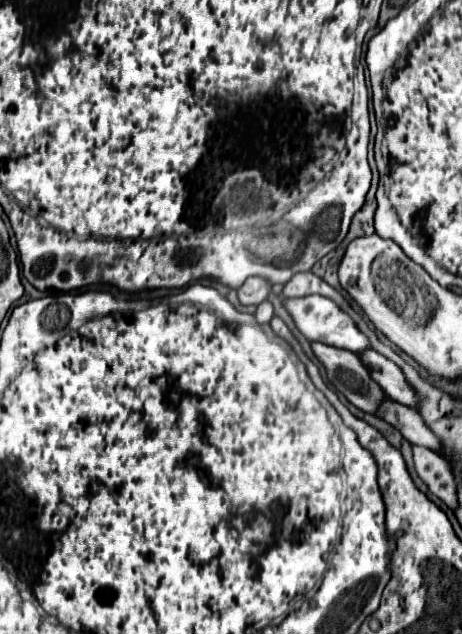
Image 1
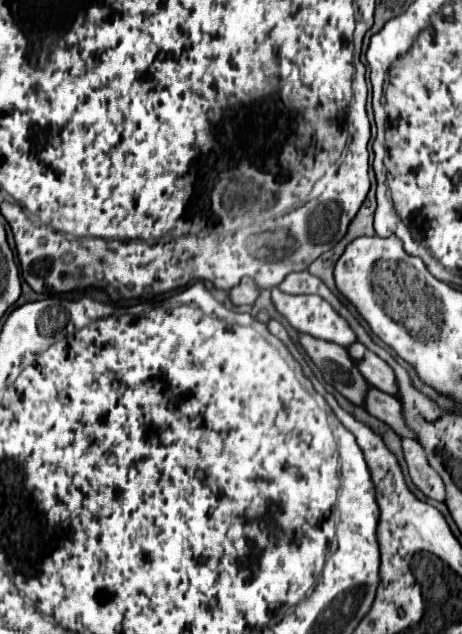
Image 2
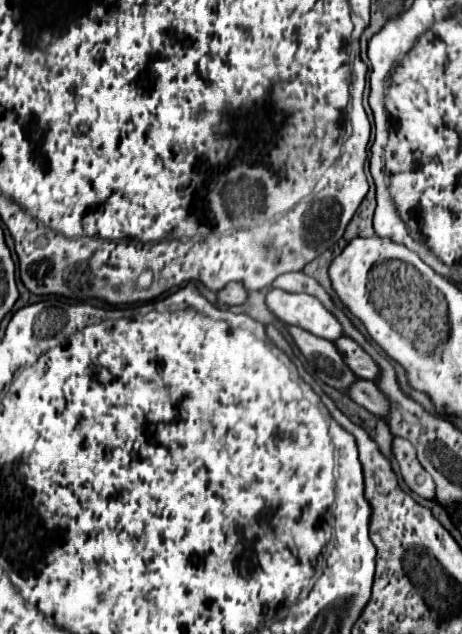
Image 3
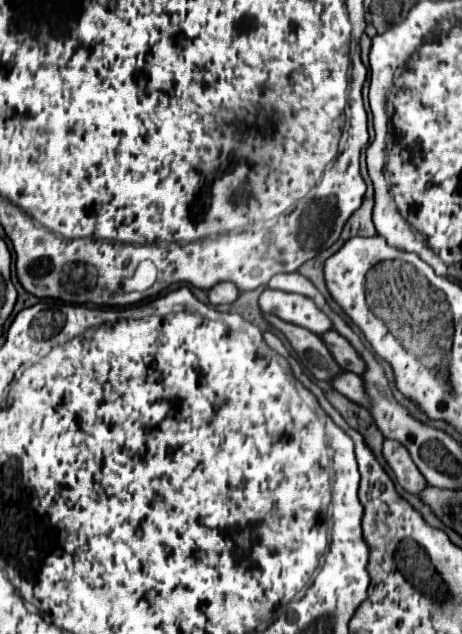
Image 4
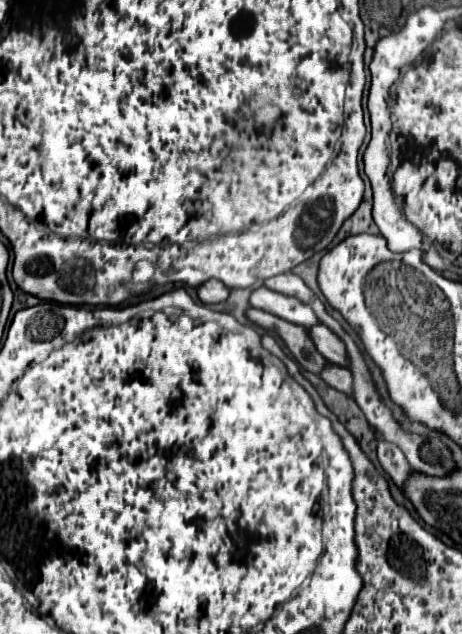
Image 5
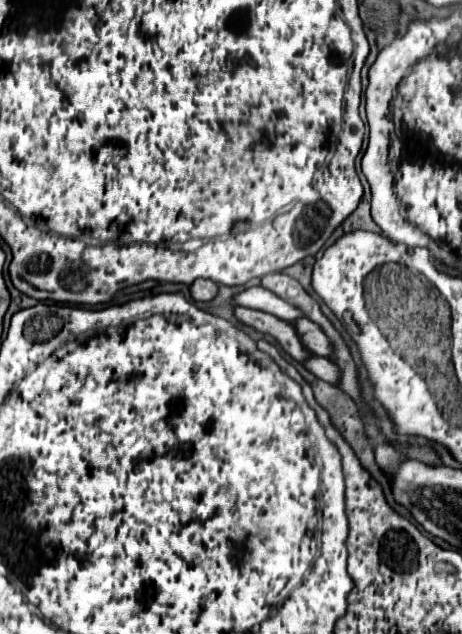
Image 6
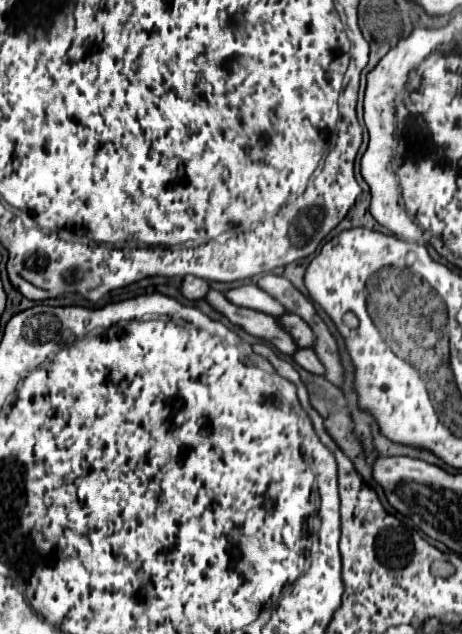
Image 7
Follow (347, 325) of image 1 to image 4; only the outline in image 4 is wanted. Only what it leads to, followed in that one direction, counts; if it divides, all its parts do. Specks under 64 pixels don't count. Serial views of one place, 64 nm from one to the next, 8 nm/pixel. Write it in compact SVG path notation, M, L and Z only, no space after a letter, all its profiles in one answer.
M266 288L258 298L258 306L262 312L274 314L286 322L308 328L314 334L322 334L332 328L332 322L316 308L316 304L312 304L312 300L306 300L300 294L288 294Z

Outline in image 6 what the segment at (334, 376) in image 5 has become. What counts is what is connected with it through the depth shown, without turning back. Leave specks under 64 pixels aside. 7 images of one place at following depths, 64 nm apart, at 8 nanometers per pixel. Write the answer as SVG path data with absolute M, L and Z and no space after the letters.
M310 356L306 358L304 362L304 368L310 370L314 376L318 376L320 380L326 380L330 384L336 384L338 382L338 368L336 364L332 364L330 360L322 358L322 356Z

